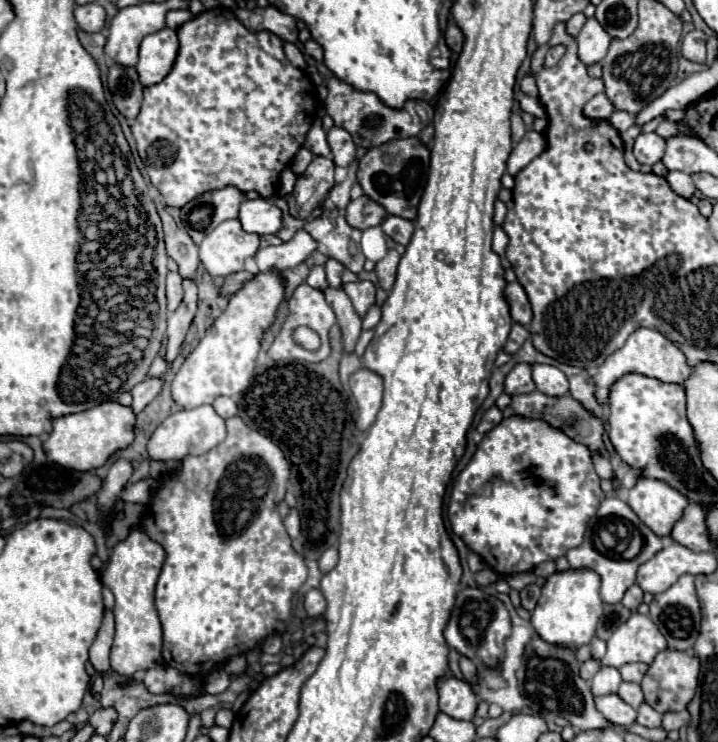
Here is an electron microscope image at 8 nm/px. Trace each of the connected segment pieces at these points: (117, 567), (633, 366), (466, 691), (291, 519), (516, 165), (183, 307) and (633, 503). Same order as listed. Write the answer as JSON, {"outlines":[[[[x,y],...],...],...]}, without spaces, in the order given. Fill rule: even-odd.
{"outlines":[[[[137,529],[125,541],[117,543],[111,553],[109,567],[101,575],[103,585],[107,585],[115,593],[115,641],[111,647],[111,669],[123,677],[131,677],[137,671],[147,671],[161,663],[163,629],[153,595],[163,561],[163,547],[151,541],[141,529]]],[[[637,329],[635,333],[629,335],[629,339],[625,341],[625,345],[619,351],[615,351],[613,355],[607,357],[607,361],[599,367],[599,373],[595,375],[597,401],[601,405],[605,405],[605,401],[607,401],[609,387],[625,373],[641,373],[641,375],[655,377],[665,383],[681,383],[683,385],[683,381],[691,373],[691,367],[687,365],[687,359],[677,349],[677,345],[673,341],[669,341],[663,333],[659,333],[657,329]]],[[[445,675],[441,677],[441,681],[437,681],[437,693],[439,709],[449,717],[463,721],[471,721],[475,717],[477,699],[469,683],[463,683],[453,675]]],[[[291,509],[289,517],[287,517],[283,523],[285,523],[285,527],[287,527],[287,533],[290,537],[298,537],[300,535],[301,519],[300,516],[297,515],[297,511],[295,511],[295,509]]],[[[527,131],[525,137],[513,147],[507,159],[507,173],[517,175],[525,165],[529,165],[545,149],[545,135],[537,131]]],[[[183,281],[183,287],[185,287],[183,303],[167,319],[167,353],[165,353],[167,369],[171,369],[171,363],[181,353],[181,345],[183,345],[185,335],[195,319],[195,313],[197,313],[197,287],[195,287],[195,283]]],[[[643,477],[629,491],[627,503],[653,533],[657,533],[659,537],[667,537],[673,523],[689,505],[689,499],[679,495],[679,491],[663,481]]]]}

